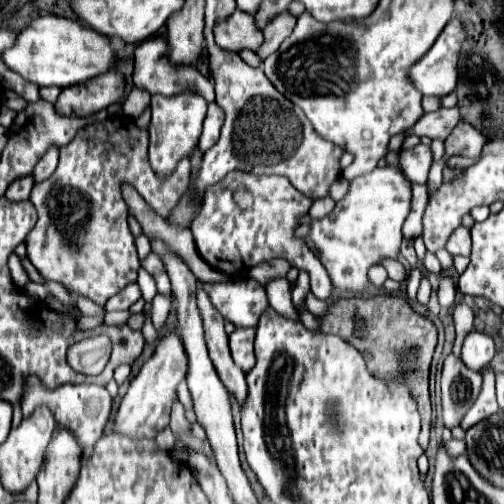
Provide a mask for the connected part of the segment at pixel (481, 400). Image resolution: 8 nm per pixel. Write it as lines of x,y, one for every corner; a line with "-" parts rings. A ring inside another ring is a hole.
484,370
482,392
480,392
478,400
472,404
472,408
468,410
468,414
462,418
460,426
464,430
468,430
470,426
478,424
480,420
488,418
494,412
498,412
498,402
496,402
496,396
494,396
494,370

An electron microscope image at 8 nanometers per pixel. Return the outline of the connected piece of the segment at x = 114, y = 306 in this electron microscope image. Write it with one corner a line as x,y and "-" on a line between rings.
128,284
126,288
122,288
120,292
110,298
104,309
106,312
112,312
117,310
128,310
132,304
134,304
138,298
142,297
140,288
138,284

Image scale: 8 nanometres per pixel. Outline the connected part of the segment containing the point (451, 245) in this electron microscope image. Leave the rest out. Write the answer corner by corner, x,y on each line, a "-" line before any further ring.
458,226
446,242
446,250
452,256
470,256
470,228

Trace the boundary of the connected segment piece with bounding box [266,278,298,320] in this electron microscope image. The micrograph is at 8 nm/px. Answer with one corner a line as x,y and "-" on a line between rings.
274,278
274,280
266,286
266,294
268,294
270,306
272,306
276,312
280,312
280,314
284,314
284,316
288,316
288,318
292,318
292,320
298,318
294,306
290,304
290,282
288,282
286,278

